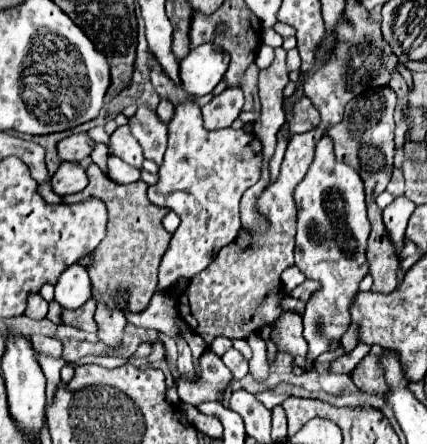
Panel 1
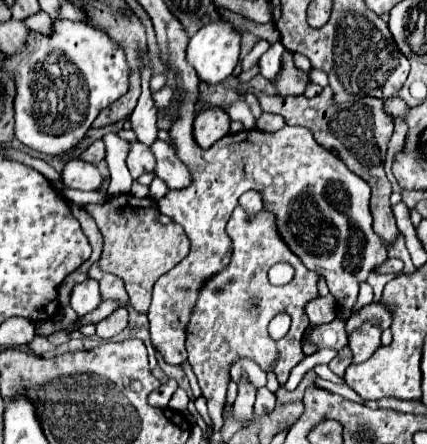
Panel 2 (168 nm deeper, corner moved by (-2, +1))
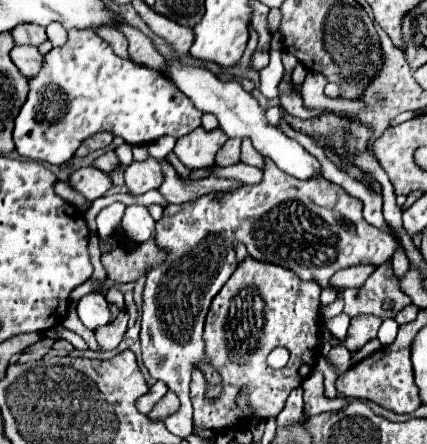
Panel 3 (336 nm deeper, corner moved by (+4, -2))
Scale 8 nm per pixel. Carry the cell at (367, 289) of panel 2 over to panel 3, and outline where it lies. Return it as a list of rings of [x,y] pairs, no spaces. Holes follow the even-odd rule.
[[[341,313],[339,316],[335,316],[329,320],[329,322],[326,323],[326,326],[329,328],[329,331],[332,335],[343,340],[347,334],[350,321],[351,317],[349,315]]]

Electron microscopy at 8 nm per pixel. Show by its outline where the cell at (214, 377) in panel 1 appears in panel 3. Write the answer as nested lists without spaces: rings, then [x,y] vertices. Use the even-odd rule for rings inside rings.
[[[167,392],[157,404],[155,404],[155,408],[151,410],[151,414],[149,414],[149,418],[153,418],[153,420],[165,420],[173,410],[177,410],[179,408],[179,398],[177,398],[177,394],[175,392]]]

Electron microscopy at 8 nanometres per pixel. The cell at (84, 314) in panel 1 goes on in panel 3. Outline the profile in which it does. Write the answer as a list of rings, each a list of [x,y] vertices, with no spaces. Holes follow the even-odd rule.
[[[121,312],[111,324],[107,324],[105,328],[97,328],[95,330],[95,336],[97,336],[97,342],[101,346],[101,350],[113,350],[117,348],[117,344],[121,342],[125,330],[127,330],[127,312]]]

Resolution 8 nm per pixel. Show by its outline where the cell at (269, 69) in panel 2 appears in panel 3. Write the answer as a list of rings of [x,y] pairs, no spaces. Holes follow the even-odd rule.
[[[271,50],[271,62],[259,72],[261,74],[261,82],[259,82],[259,90],[265,98],[277,98],[277,86],[279,80],[283,78],[283,62],[281,62],[281,52],[279,50]]]

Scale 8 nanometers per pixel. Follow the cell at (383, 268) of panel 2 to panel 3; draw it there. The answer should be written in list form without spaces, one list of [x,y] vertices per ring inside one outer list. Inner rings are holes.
[[[365,264],[365,266],[353,266],[353,268],[345,268],[341,272],[337,272],[331,280],[333,286],[337,288],[359,288],[361,284],[365,284],[365,280],[375,272],[375,266]]]

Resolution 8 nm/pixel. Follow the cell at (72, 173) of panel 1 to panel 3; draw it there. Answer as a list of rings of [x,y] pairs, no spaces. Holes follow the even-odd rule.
[[[87,166],[87,168],[79,168],[79,170],[71,172],[69,186],[73,186],[73,190],[77,190],[83,198],[93,202],[109,190],[111,180],[105,172],[97,170],[95,166]]]

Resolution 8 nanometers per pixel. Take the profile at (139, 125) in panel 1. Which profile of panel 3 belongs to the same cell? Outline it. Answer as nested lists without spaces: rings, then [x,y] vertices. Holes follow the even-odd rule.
[[[161,160],[161,168],[163,168],[163,184],[161,184],[159,192],[171,204],[195,200],[197,196],[209,194],[209,192],[233,190],[237,184],[241,184],[239,180],[221,180],[215,176],[205,176],[201,180],[189,180],[189,178],[179,176],[167,160]]]

